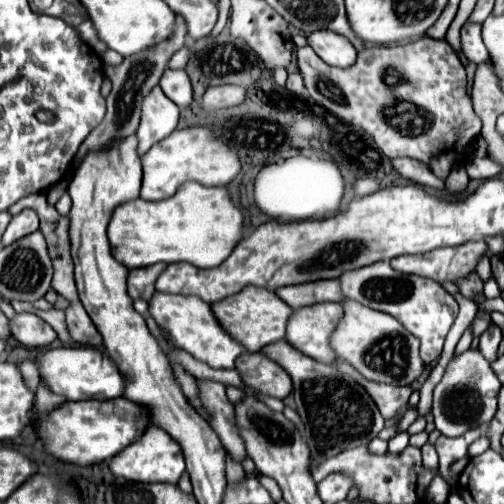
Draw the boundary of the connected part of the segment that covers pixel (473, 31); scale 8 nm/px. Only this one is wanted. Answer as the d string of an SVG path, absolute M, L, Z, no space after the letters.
M466 22L460 30L460 46L462 46L462 54L470 60L470 62L484 62L488 60L488 50L484 48L482 36L480 36L480 24L474 22Z

